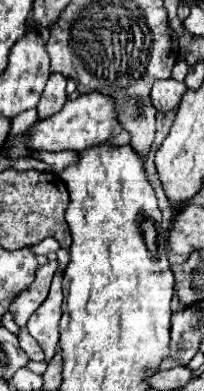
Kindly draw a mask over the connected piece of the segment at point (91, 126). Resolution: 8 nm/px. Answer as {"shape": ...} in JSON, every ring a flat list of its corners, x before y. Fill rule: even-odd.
{"shape":[[82,94,78,100,68,100,64,108,50,116,48,120,36,122,30,130,30,142,28,146,32,150,48,150,48,152,60,152,60,150,88,150,92,146,100,146,112,138,112,134,120,130,120,120,118,120,118,110,116,104,110,96,104,94]]}

